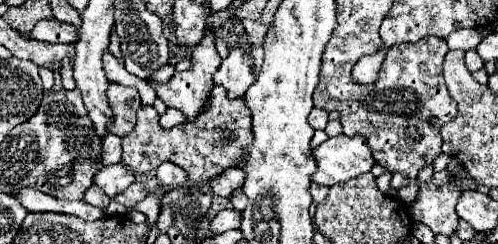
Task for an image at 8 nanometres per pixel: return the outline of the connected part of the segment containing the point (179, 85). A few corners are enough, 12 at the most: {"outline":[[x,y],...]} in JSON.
{"outline":[[212,28],[192,48],[192,68],[162,86],[170,108],[188,120],[200,114],[222,58]]}

